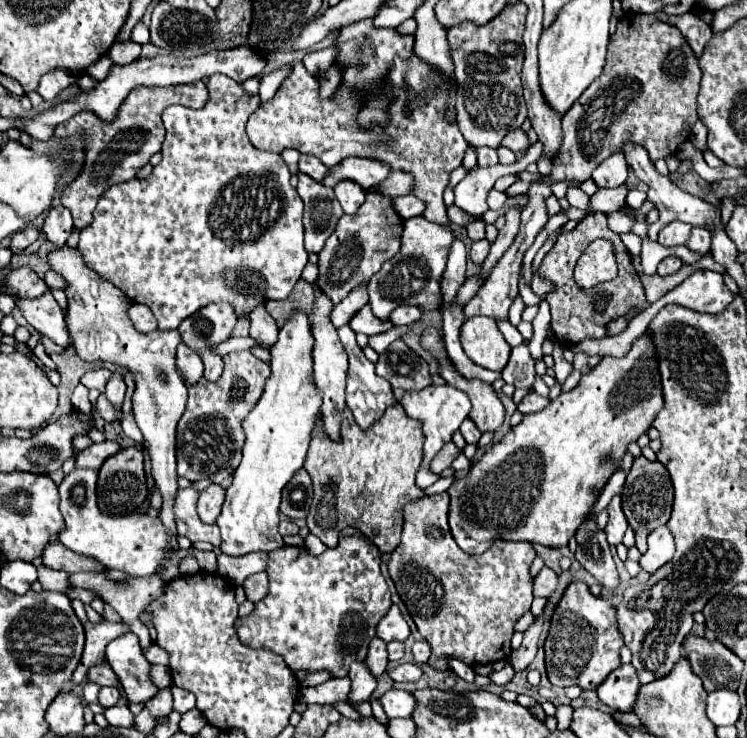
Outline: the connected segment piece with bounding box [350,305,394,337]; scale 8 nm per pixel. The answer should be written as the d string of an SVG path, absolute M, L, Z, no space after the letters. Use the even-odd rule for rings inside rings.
M364 305L364 307L352 317L350 329L352 329L354 333L364 333L364 335L372 337L372 335L380 335L380 333L386 333L386 331L394 329L394 323L388 321L388 319L386 319L386 321L384 321L384 319L378 319L378 317L372 313L370 305Z

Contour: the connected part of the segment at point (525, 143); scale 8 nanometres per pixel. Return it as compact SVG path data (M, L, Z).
M514 129L510 131L504 139L502 139L502 145L512 149L514 153L520 153L520 151L526 151L530 147L530 141L528 141L528 133L522 131L522 129Z

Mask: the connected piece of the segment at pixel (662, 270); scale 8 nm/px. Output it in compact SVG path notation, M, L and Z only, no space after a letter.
M666 257L660 265L658 265L658 275L666 277L666 275L674 275L678 269L682 267L682 259L680 257Z

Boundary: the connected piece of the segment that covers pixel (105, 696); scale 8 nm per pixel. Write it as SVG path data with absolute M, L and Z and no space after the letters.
M102 687L98 699L100 699L102 707L106 707L106 709L108 709L108 707L114 707L114 705L118 705L118 701L120 701L120 691L118 691L116 687Z

